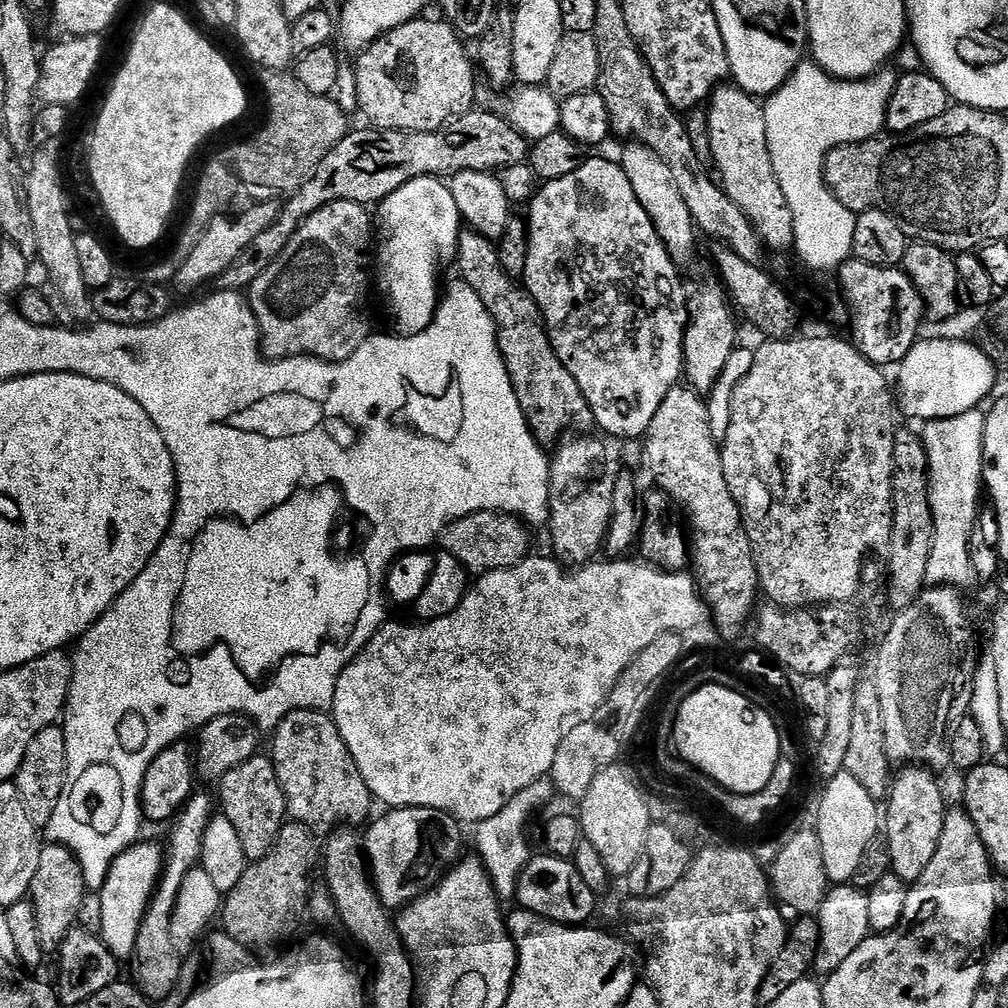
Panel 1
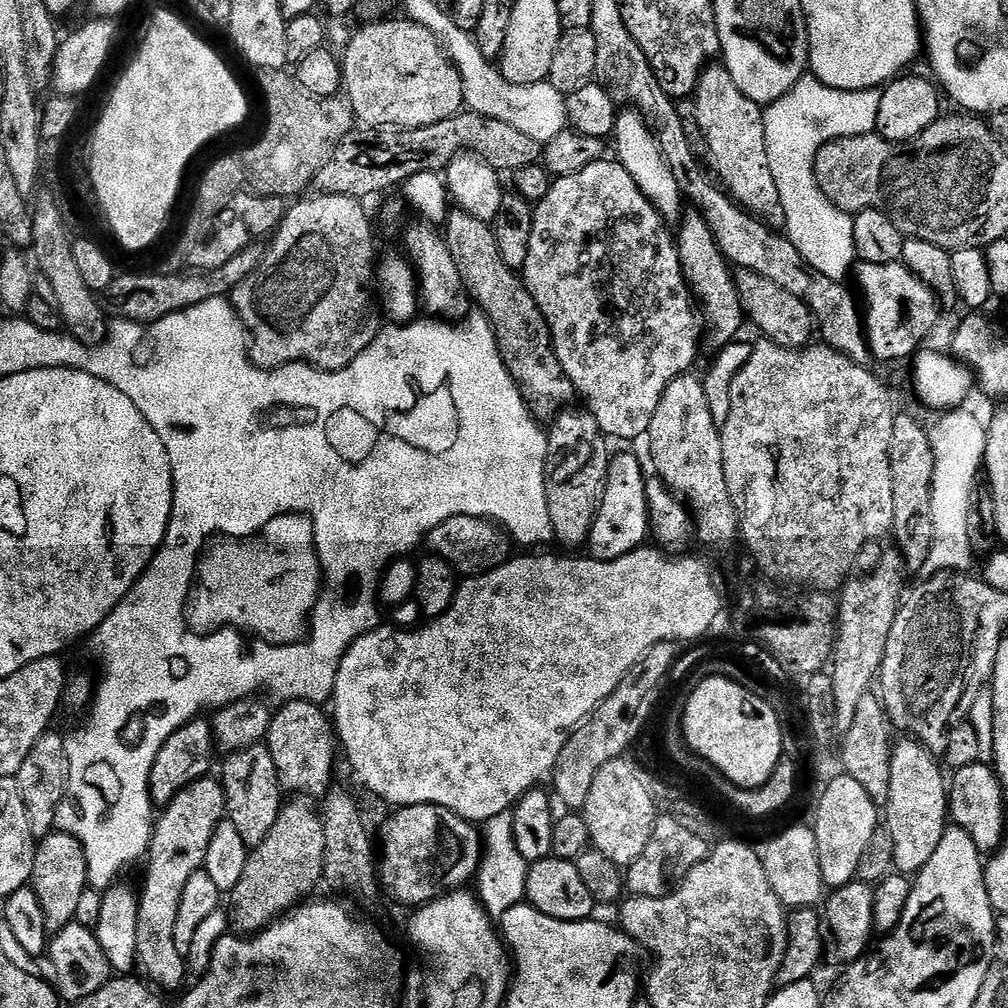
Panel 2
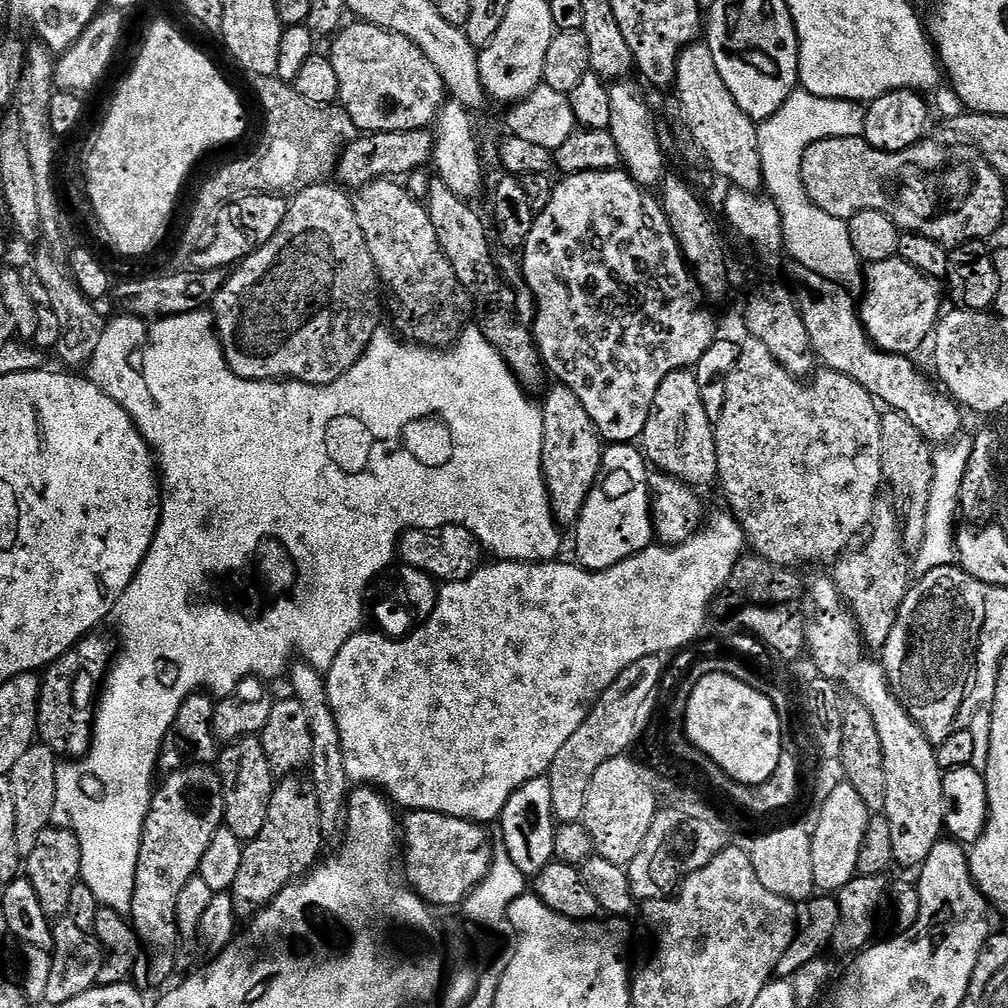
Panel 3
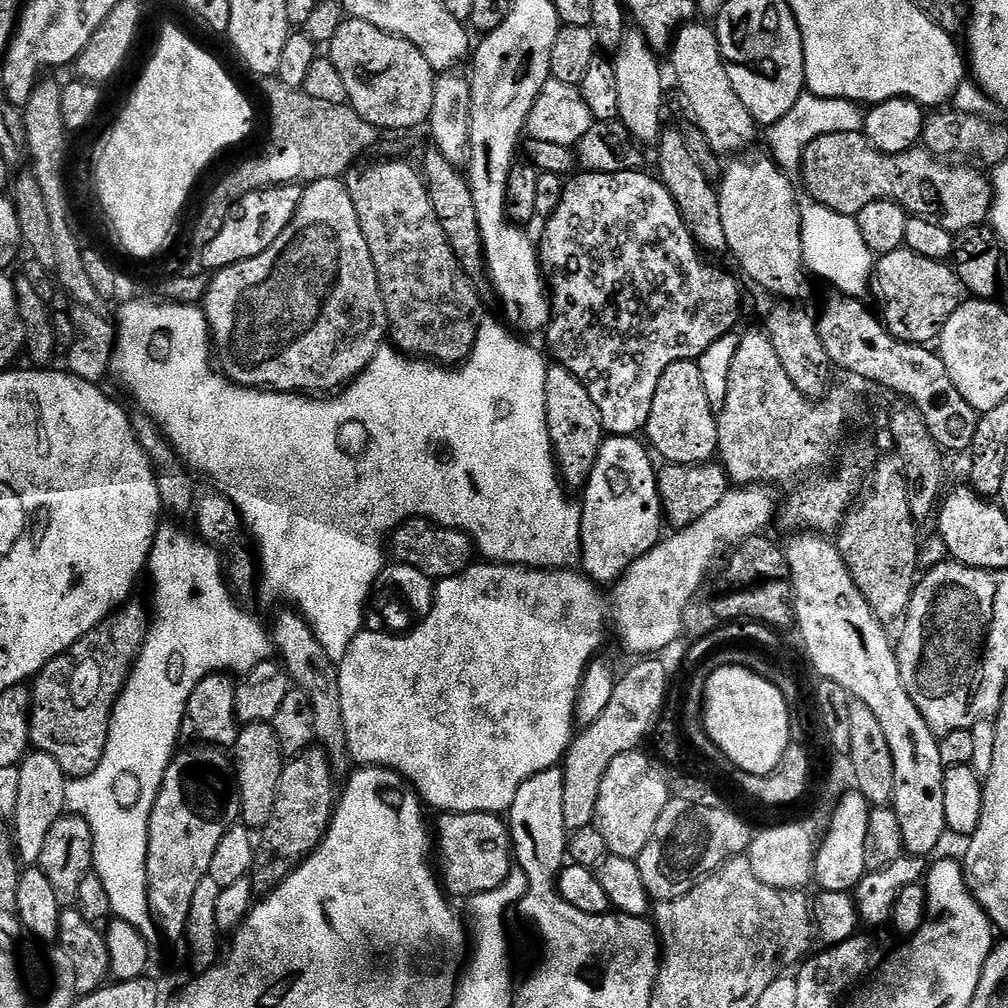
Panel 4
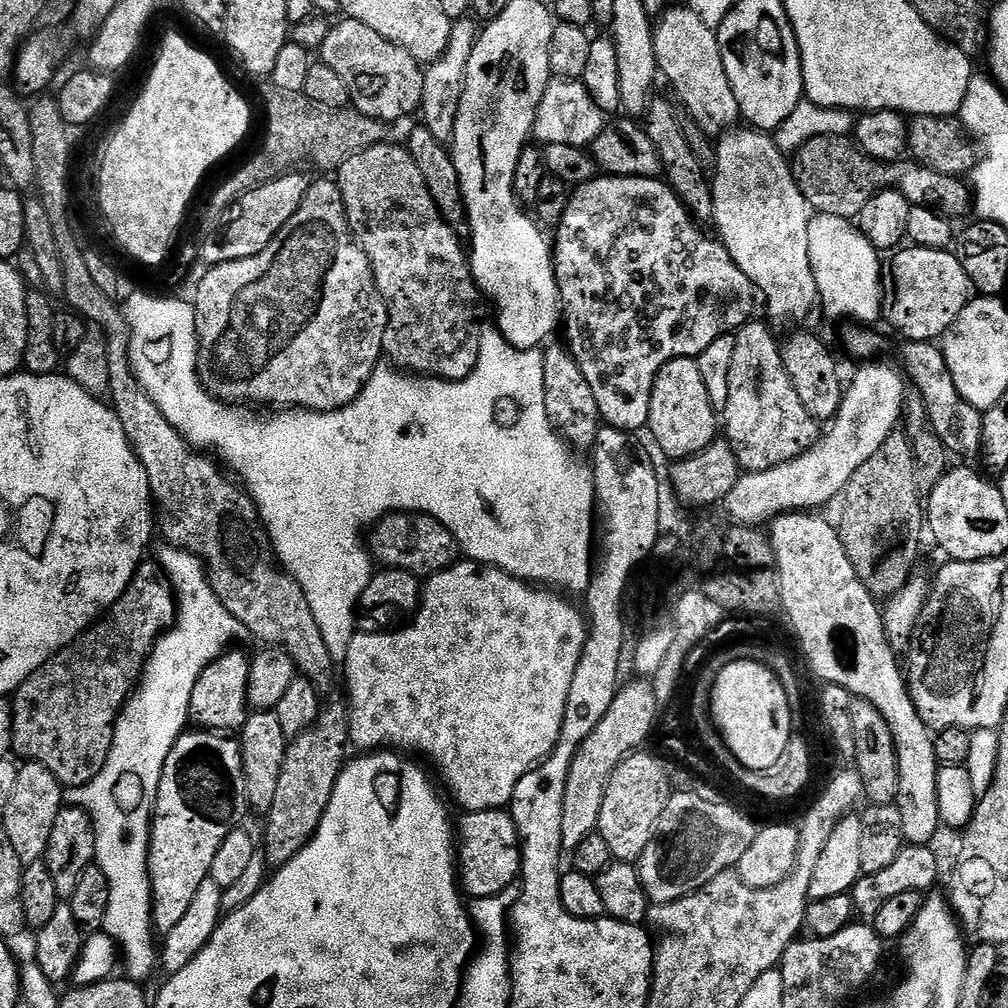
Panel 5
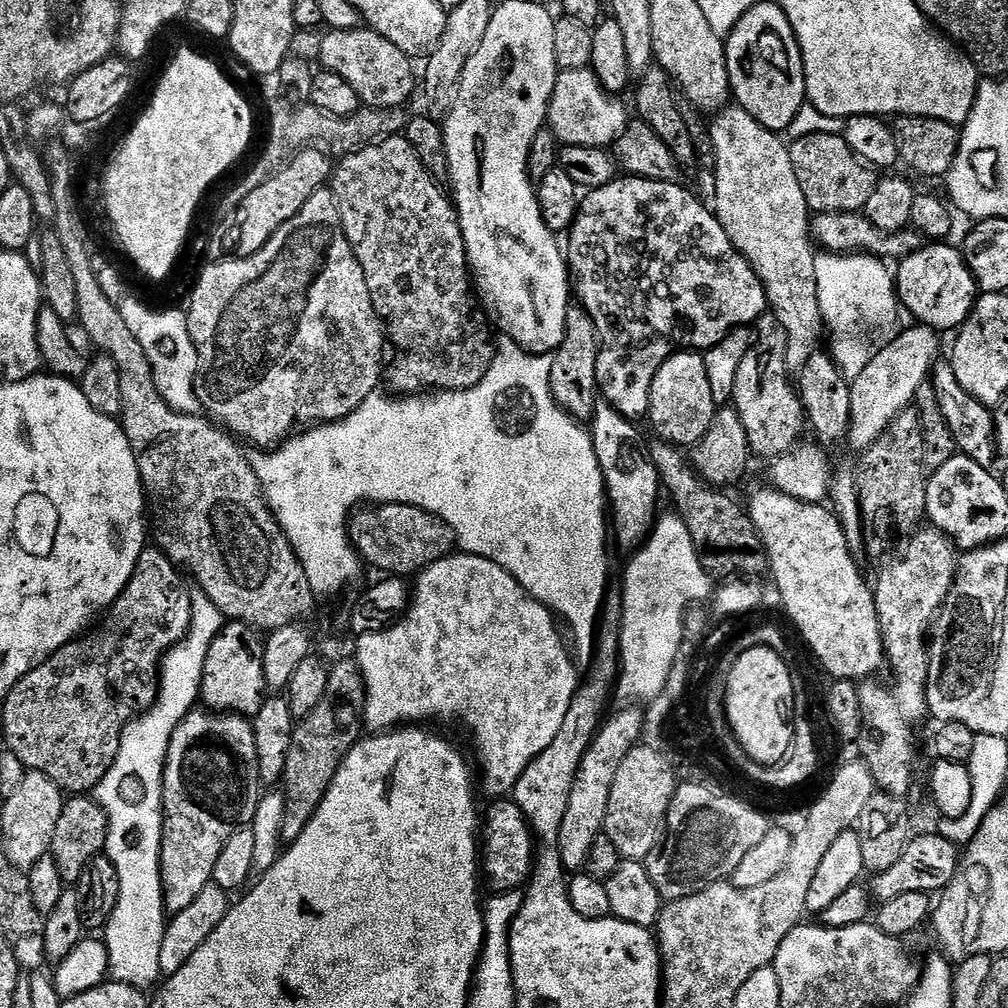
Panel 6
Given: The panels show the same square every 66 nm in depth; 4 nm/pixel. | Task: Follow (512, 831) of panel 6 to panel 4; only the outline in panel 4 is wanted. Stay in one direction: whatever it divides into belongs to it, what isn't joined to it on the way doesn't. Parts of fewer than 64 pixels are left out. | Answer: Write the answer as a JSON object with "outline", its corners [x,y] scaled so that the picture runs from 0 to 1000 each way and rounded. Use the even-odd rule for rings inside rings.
{"outline":[[[449,806],[435,811],[438,877],[454,893],[488,884],[498,878],[508,863],[509,838],[503,814],[493,807]]]}

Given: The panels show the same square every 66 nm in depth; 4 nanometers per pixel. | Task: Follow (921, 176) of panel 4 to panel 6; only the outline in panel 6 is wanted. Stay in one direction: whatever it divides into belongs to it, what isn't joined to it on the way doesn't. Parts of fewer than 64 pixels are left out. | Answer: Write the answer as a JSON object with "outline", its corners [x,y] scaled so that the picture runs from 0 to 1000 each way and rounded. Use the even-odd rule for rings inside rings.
{"outline":[[[820,131],[797,135],[785,140],[782,152],[792,185],[796,185],[796,192],[800,192],[800,200],[807,211],[852,211],[856,207],[870,176],[845,152],[836,134]]]}

